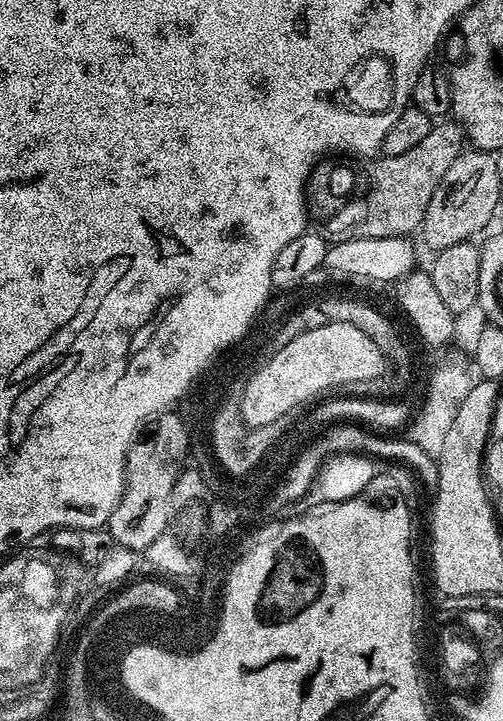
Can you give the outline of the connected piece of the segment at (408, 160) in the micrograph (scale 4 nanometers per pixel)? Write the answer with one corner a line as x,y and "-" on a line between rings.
444,118
433,123
432,132
418,142
418,146
406,150
406,154
397,156
381,155
371,161
372,169
368,172
368,205
364,208
363,235
370,238
394,238
395,236
411,237
419,229
424,220
426,206
430,206
430,198
434,198
434,190
438,190
438,182
442,182
446,170
454,166
454,162
466,148
466,133
463,124
452,118

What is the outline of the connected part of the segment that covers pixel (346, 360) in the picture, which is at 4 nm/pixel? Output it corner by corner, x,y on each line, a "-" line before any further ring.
329,322
324,326
319,326
316,330
309,330
304,334
299,334
298,337
294,338
292,342
286,344
286,346
282,346
281,348
275,349
272,354
273,362
268,365
267,368
264,368
263,372
260,372
259,376
252,381
252,384
249,384
249,388
243,391
242,397
239,400
239,416
240,419
244,421
250,428
258,428
264,427
267,424
278,423
285,419
284,415
287,412
292,412
295,410
299,404
304,404
307,400
309,402
315,401
317,398
323,397
325,394
323,392
328,392
331,388
340,388
343,384
348,384
348,386
355,386
358,382
362,382
363,380
379,380
381,377
385,375
384,372
384,363
386,363
386,357
384,351
380,349
378,346
374,346
374,342
369,336
366,334
362,334
362,330
358,330
358,326
350,326
346,322

